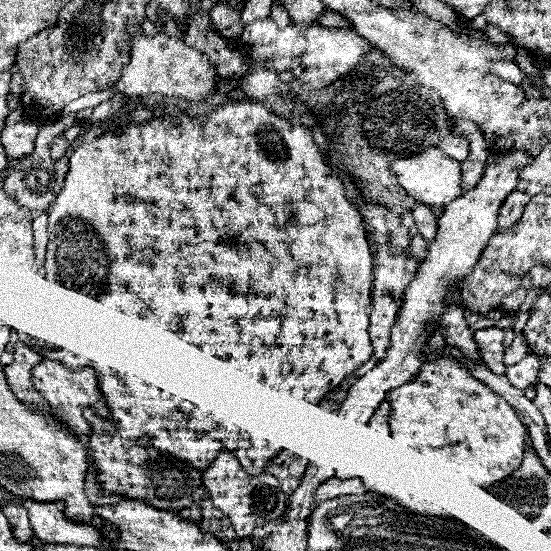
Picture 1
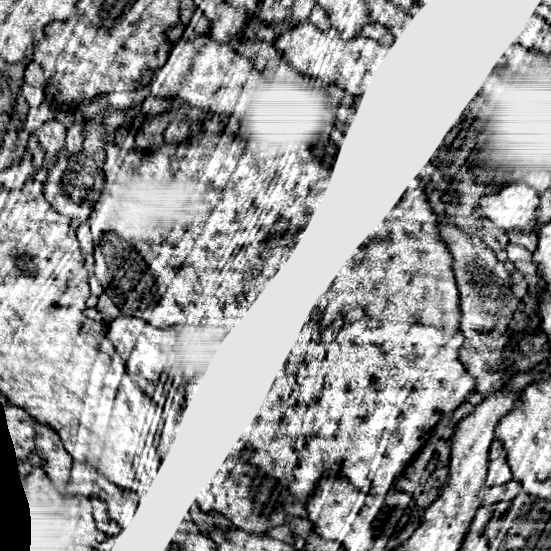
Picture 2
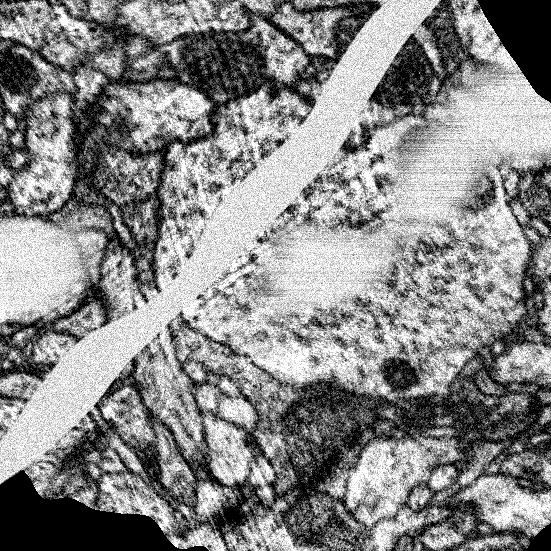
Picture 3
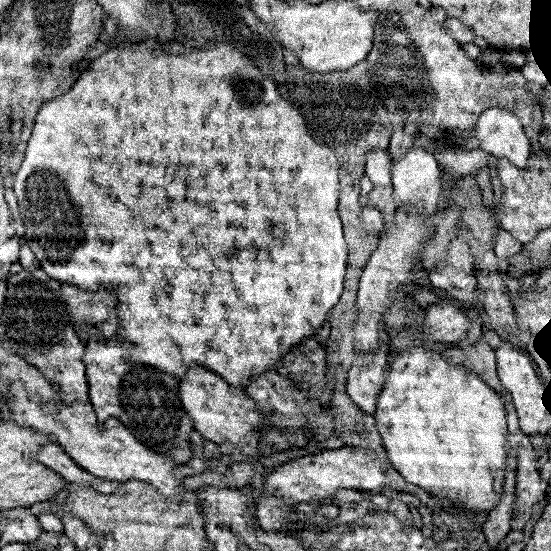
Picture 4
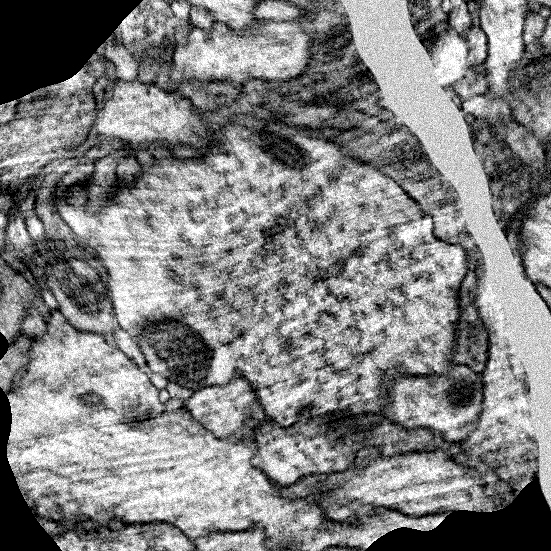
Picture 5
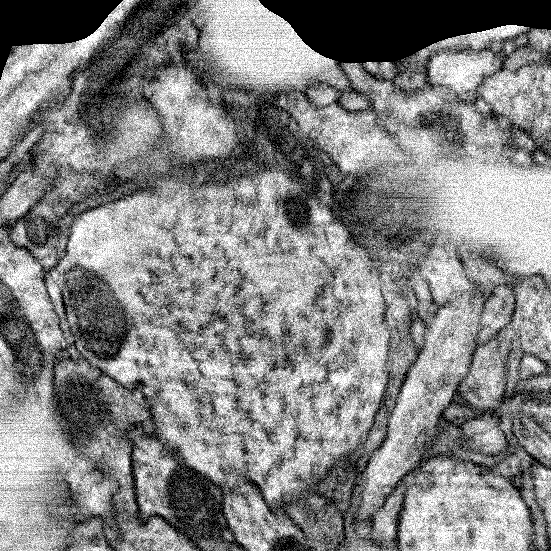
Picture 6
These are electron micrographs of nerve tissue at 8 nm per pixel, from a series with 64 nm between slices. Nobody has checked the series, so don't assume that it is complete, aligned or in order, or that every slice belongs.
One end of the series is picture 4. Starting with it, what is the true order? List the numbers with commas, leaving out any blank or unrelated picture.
4, 3, 6, 1, 2, 5

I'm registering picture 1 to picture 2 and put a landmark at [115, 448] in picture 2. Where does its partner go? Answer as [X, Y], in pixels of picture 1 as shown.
[37, 471]

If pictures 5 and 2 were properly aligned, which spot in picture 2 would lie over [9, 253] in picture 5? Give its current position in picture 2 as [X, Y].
[35, 136]

